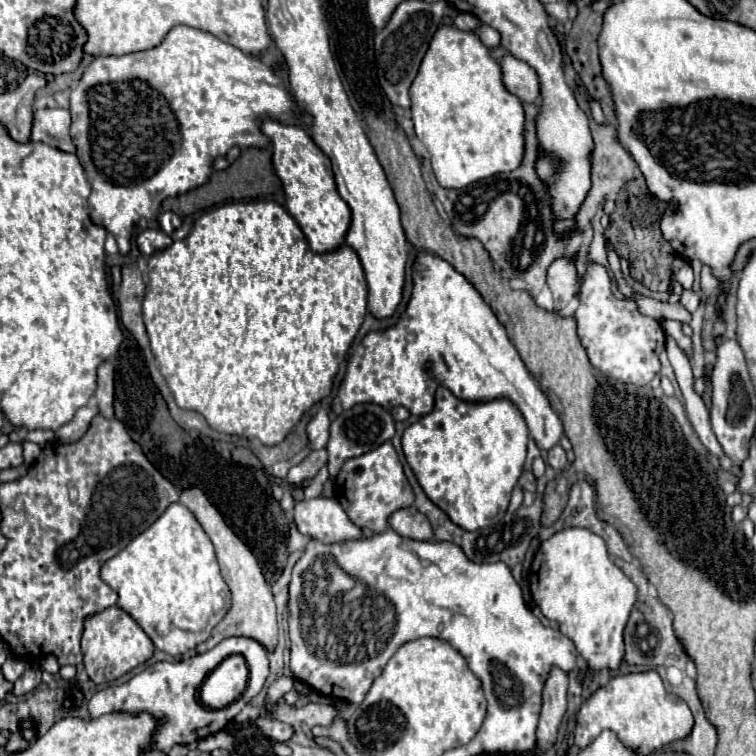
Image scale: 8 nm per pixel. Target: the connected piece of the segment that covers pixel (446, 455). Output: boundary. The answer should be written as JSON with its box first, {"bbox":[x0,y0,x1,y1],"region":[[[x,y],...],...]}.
{"bbox":[403,385,527,531],"region":[[[439,385],[433,411],[405,429],[403,453],[427,497],[439,509],[443,509],[455,525],[465,531],[477,531],[497,523],[507,511],[511,491],[523,473],[527,441],[527,425],[523,421],[523,415],[511,401],[495,399],[489,403],[465,403],[457,399],[447,387]]]}

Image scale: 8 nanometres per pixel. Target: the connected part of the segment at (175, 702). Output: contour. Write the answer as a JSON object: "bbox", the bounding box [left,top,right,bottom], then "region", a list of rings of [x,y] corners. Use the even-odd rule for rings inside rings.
{"bbox":[89,637,267,753],"region":[[[227,637],[203,655],[195,655],[195,657],[189,657],[185,661],[173,661],[173,663],[167,663],[167,661],[153,663],[151,667],[147,667],[145,671],[135,675],[131,681],[127,681],[123,685],[113,685],[113,687],[107,687],[107,689],[95,693],[93,699],[89,701],[89,713],[91,713],[91,717],[99,717],[103,713],[113,713],[113,711],[129,711],[129,713],[149,711],[149,713],[155,713],[157,717],[167,721],[161,727],[161,731],[157,733],[155,747],[159,751],[167,753],[175,743],[181,743],[181,745],[191,743],[191,733],[197,739],[203,739],[207,735],[221,731],[263,689],[265,679],[267,679],[267,651],[253,639]],[[229,655],[247,657],[247,667],[249,667],[249,671],[253,671],[253,673],[249,673],[247,689],[245,689],[243,697],[239,697],[235,703],[227,705],[225,709],[205,709],[197,699],[197,689],[203,683],[205,675],[209,671],[213,671],[217,667],[217,663],[221,663]]]}

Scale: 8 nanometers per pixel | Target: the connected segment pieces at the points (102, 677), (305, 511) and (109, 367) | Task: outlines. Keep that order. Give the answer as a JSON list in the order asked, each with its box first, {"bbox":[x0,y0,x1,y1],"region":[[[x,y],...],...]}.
[{"bbox":[81,605,155,685],"region":[[[113,605],[97,615],[91,615],[85,621],[81,651],[83,651],[85,671],[89,673],[91,681],[99,685],[99,681],[103,681],[103,683],[113,681],[113,679],[129,673],[137,665],[145,663],[147,659],[151,659],[155,647],[153,647],[153,641],[147,637],[147,633],[135,623],[135,619],[131,615],[127,615],[123,609],[119,609],[117,605]]]},{"bbox":[293,497,363,543],"region":[[[317,497],[295,505],[293,519],[297,529],[321,543],[343,543],[363,539],[361,527],[357,527],[341,509],[337,499]]]},{"bbox":[97,361,115,419],"region":[[[105,361],[97,369],[97,403],[99,403],[99,413],[107,419],[113,417],[113,377],[115,369],[111,361]]]}]

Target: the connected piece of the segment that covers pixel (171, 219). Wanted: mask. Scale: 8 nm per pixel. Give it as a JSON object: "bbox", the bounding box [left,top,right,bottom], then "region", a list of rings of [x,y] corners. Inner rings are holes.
{"bbox":[157,211,181,235],"region":[[[170,211],[162,212],[159,217],[157,217],[157,221],[159,221],[159,227],[167,233],[167,235],[171,235],[171,233],[181,225],[181,219]]]}

